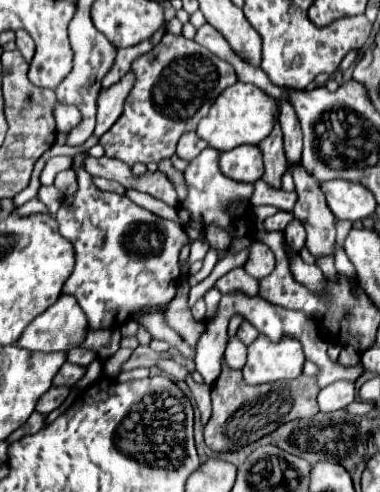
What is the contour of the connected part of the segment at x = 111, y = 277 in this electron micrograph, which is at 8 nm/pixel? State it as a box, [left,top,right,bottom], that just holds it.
[56,151,194,359]

